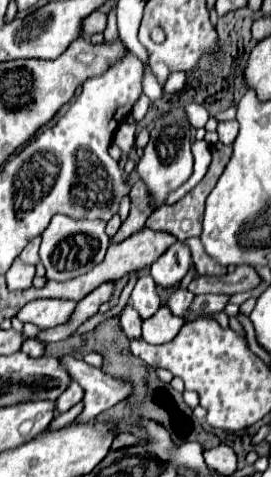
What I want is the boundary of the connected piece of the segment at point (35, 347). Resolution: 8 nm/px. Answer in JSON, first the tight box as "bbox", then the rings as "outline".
{"bbox":[21,339,45,357],"outline":[[[25,339],[23,341],[23,345],[21,345],[21,351],[23,353],[27,353],[27,355],[31,355],[31,357],[43,357],[43,353],[45,353],[45,341],[39,341],[39,339]]]}

